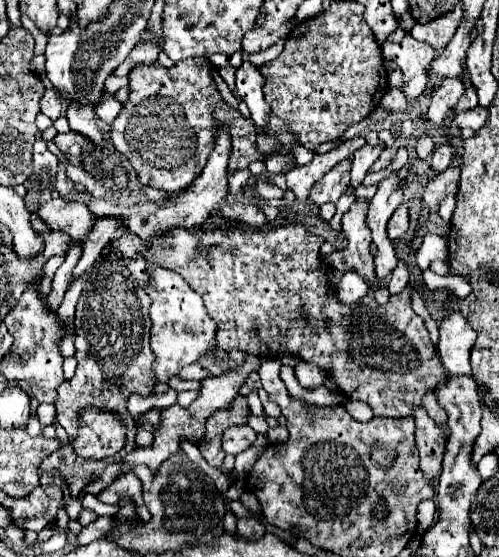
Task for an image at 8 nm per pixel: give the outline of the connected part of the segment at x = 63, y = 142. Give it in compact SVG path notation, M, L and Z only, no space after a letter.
M76 132L56 134L54 144L60 148L60 152L66 152L66 154L70 154L72 158L78 158L78 160L80 160L80 154L92 150L92 142L86 140L86 138L82 138L82 136L76 134Z

